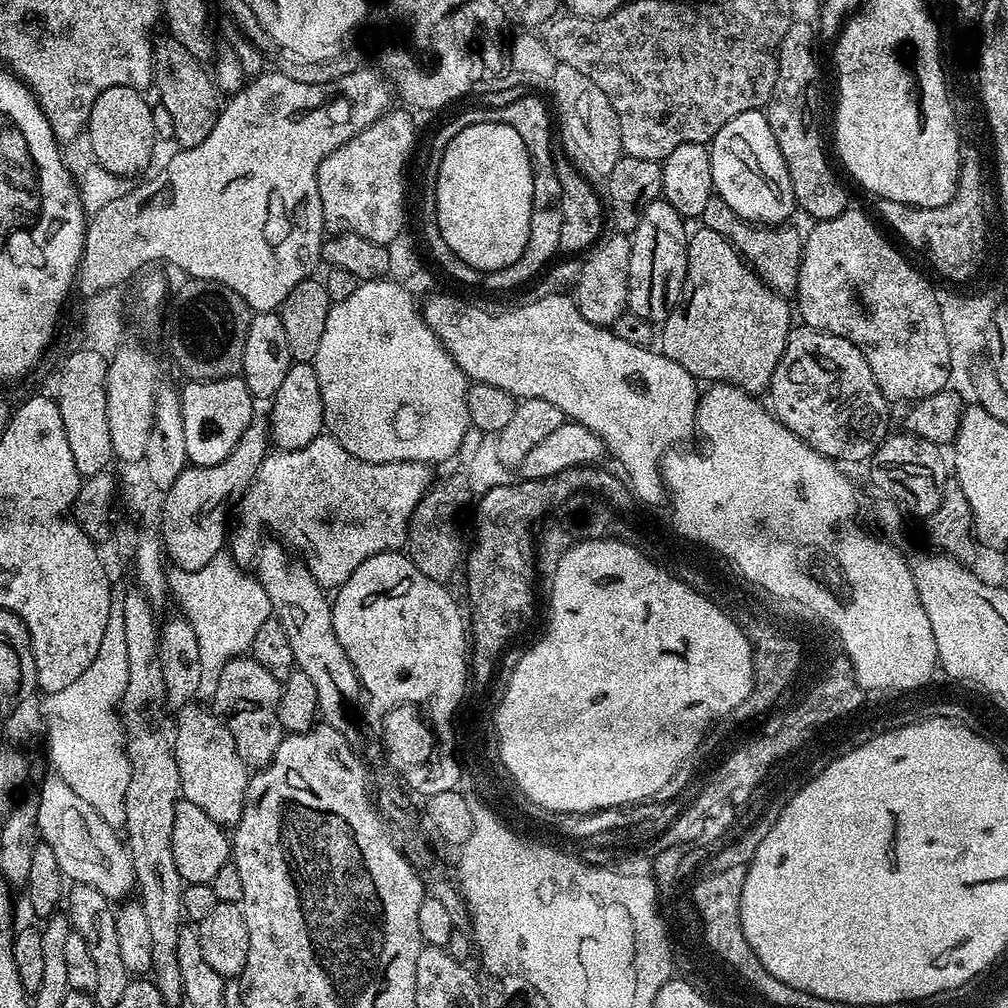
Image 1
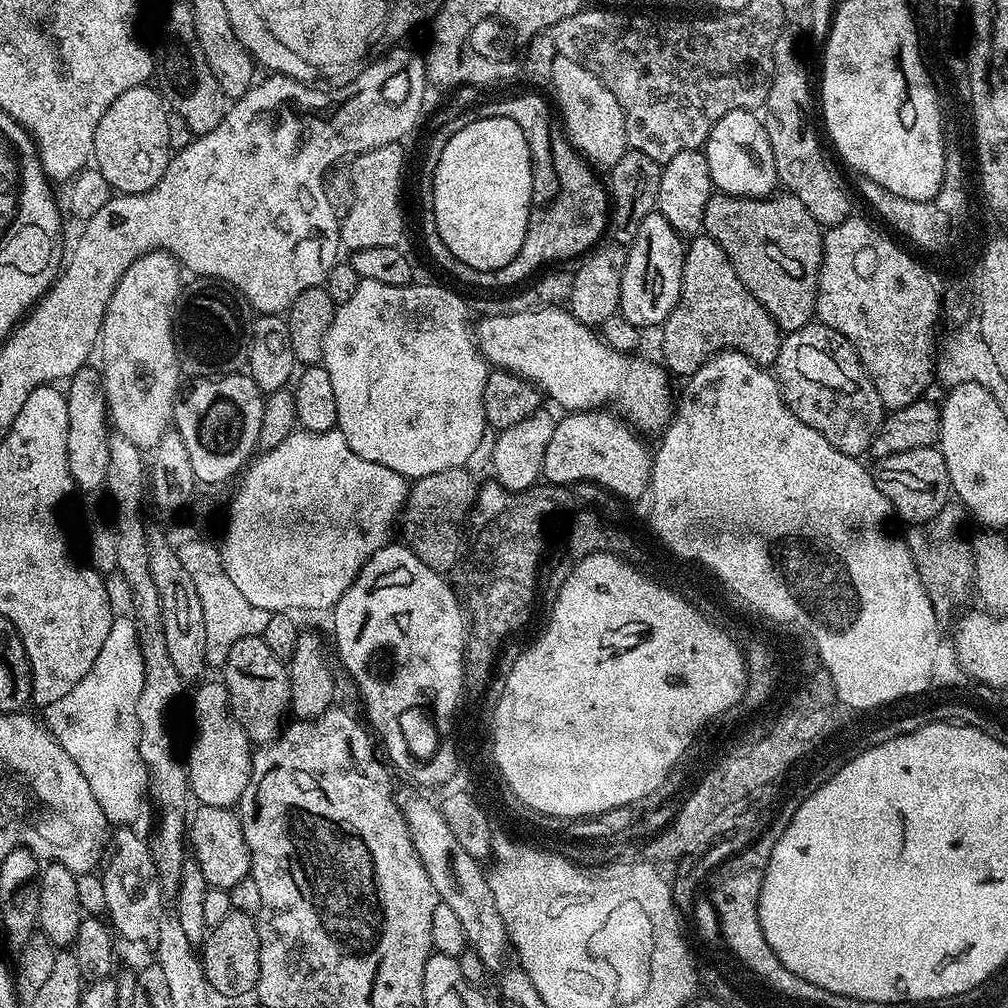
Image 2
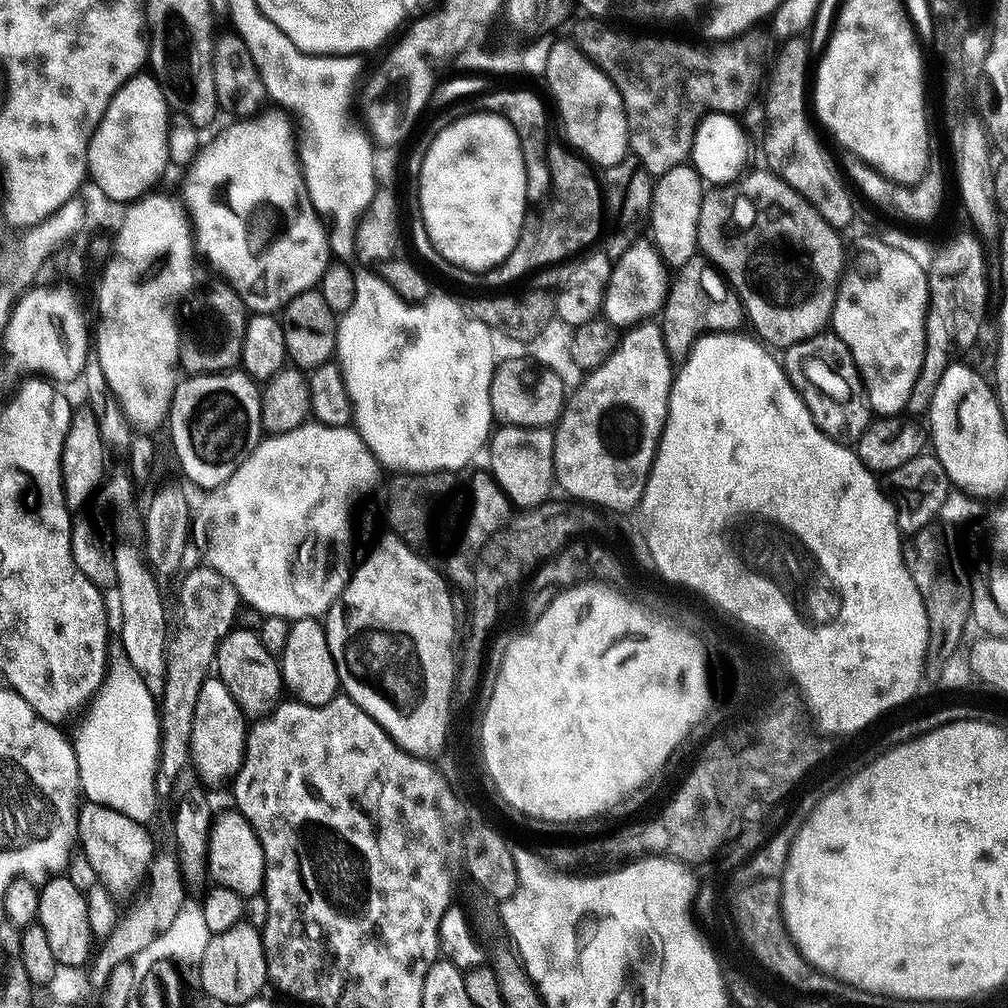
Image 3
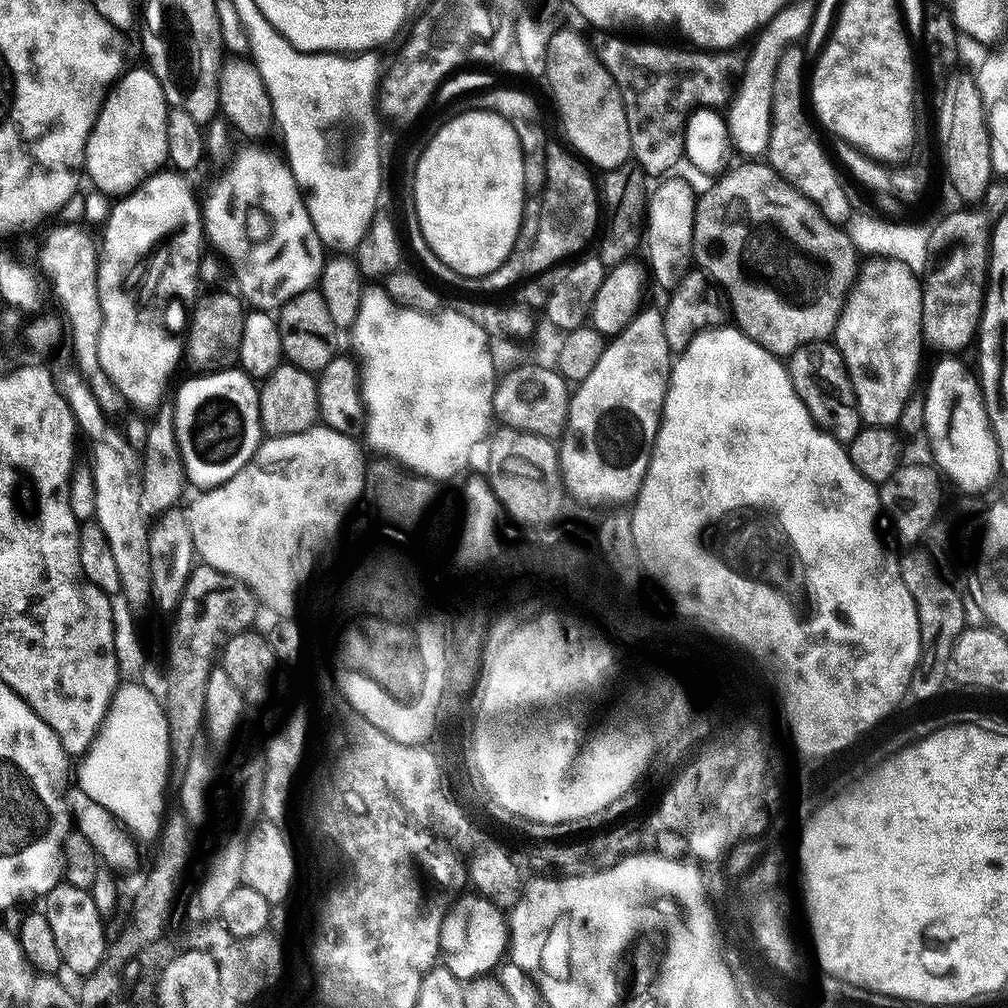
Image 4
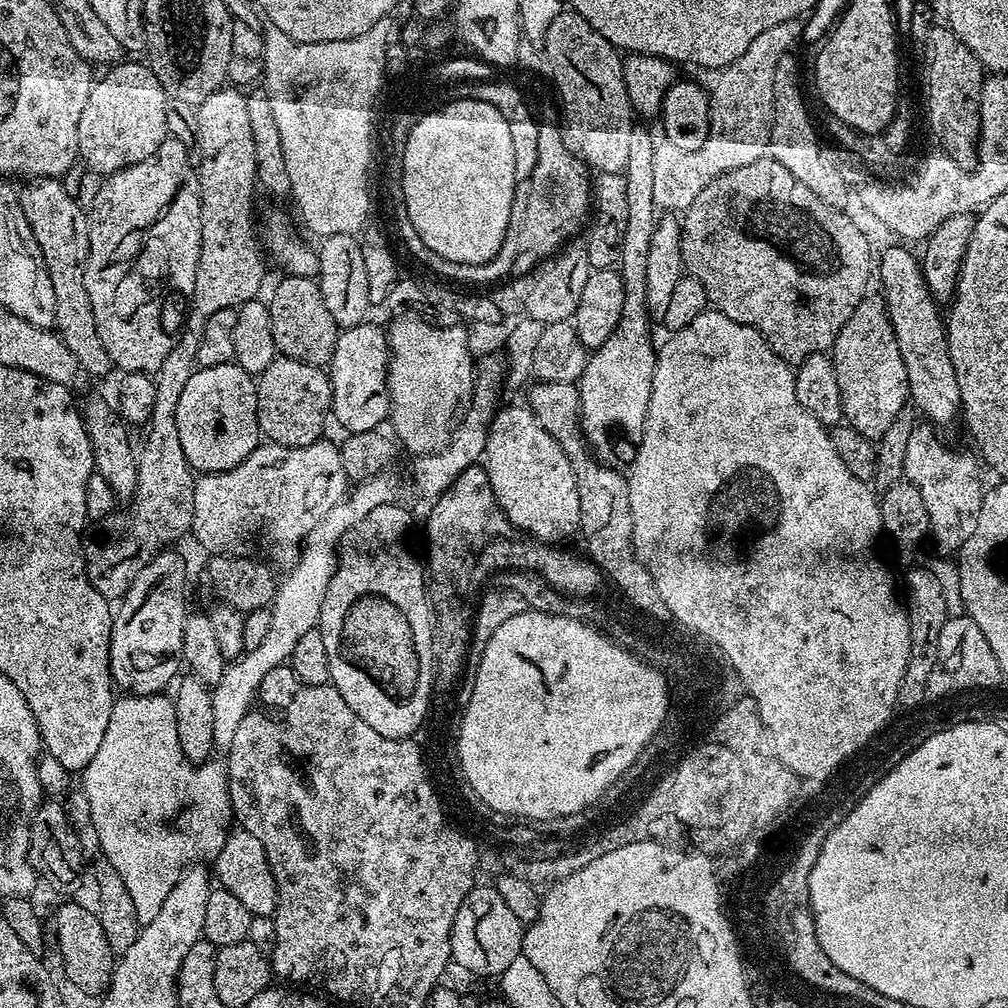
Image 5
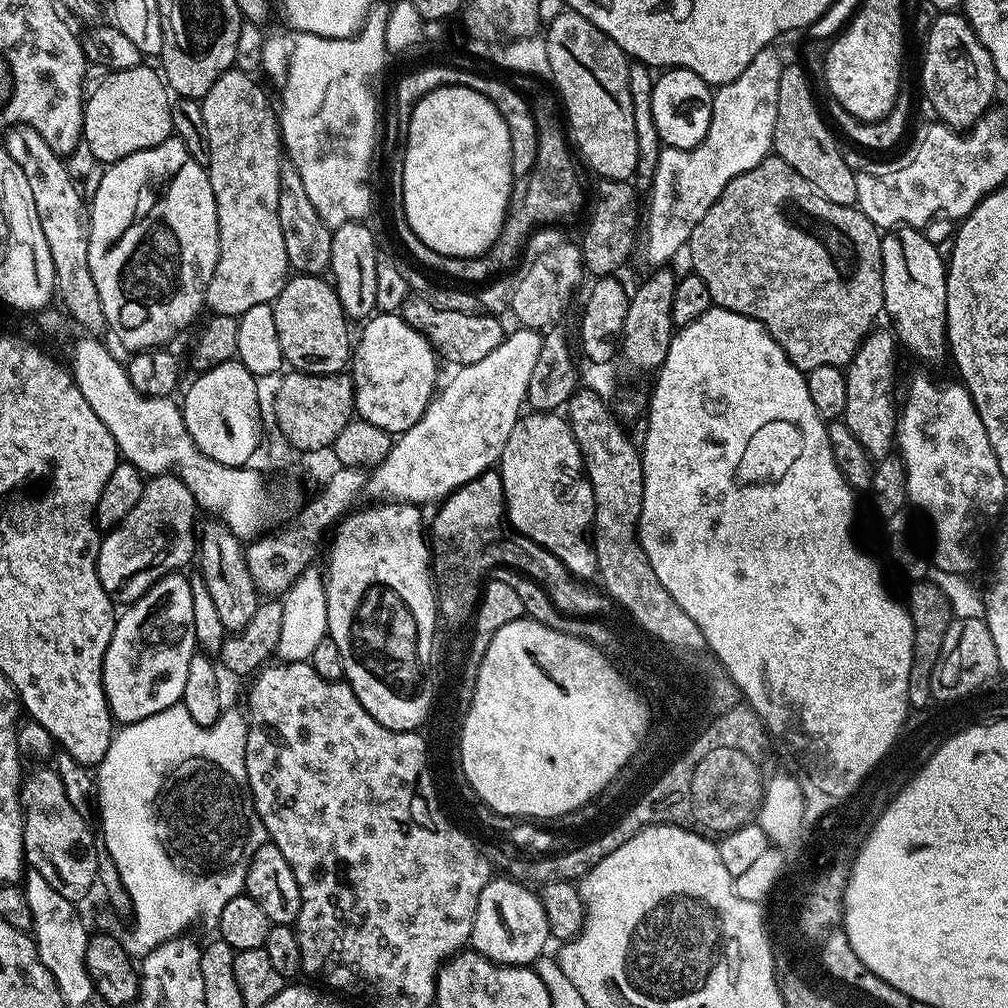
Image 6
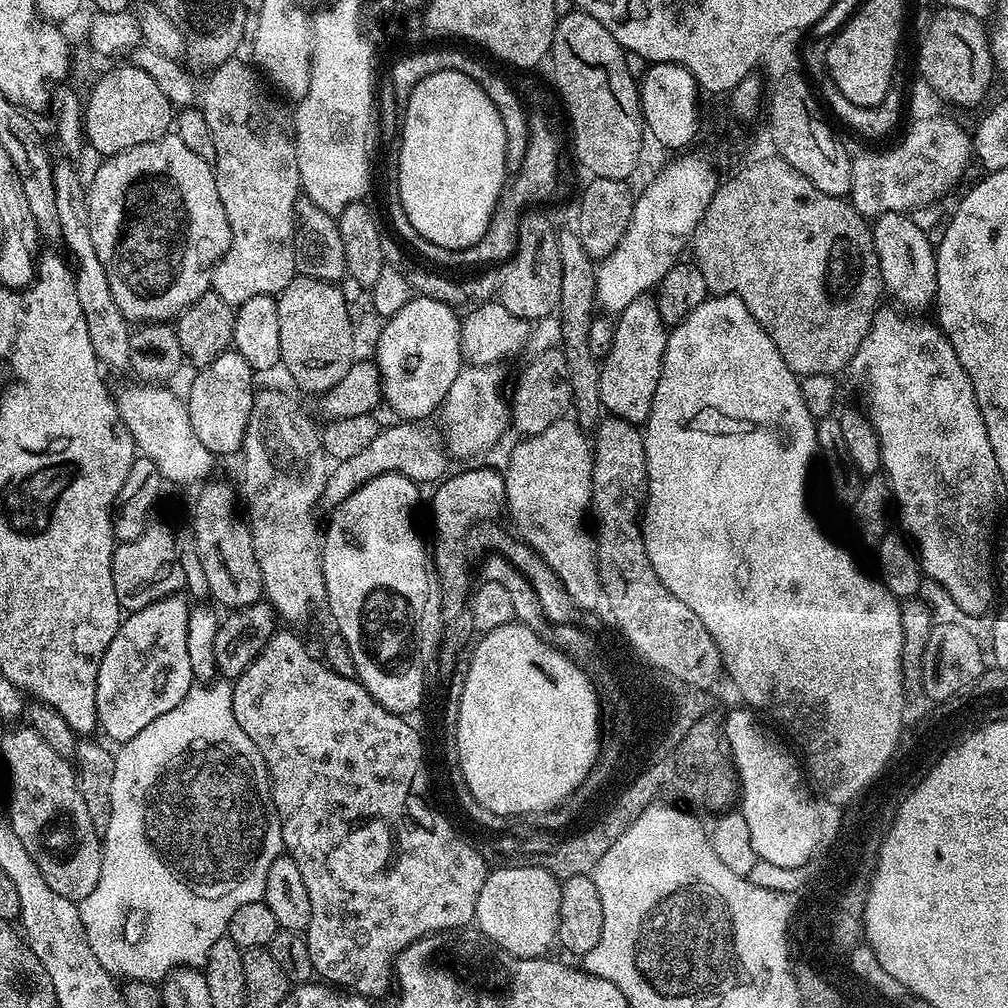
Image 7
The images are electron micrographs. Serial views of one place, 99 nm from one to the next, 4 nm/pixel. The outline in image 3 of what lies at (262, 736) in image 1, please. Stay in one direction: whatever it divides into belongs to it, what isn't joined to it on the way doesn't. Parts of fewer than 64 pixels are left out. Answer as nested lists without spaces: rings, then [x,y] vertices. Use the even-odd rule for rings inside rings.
[[[240,626],[233,627],[232,631],[228,633],[227,636],[223,636],[220,640],[220,645],[216,648],[216,659],[214,661],[214,672],[215,675],[221,680],[224,685],[230,690],[230,694],[234,699],[238,702],[238,706],[244,711],[245,717],[248,718],[261,718],[266,717],[278,704],[280,704],[282,700],[282,695],[280,692],[283,693],[285,691],[284,687],[284,678],[280,675],[280,662],[279,659],[273,653],[268,652],[266,650],[266,646],[262,646],[262,642],[260,641],[260,633],[259,631],[253,630],[252,632],[248,628],[240,628]]]

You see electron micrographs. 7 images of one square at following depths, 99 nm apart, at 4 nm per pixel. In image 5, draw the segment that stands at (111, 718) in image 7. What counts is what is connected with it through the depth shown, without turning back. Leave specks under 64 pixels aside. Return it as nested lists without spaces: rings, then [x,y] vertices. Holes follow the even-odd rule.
[[[161,550],[140,571],[128,595],[123,597],[124,609],[118,612],[112,625],[110,646],[110,670],[112,682],[121,693],[134,696],[155,696],[163,693],[164,687],[177,679],[176,671],[182,668],[184,655],[184,631],[190,615],[188,608],[188,568],[176,550]]]

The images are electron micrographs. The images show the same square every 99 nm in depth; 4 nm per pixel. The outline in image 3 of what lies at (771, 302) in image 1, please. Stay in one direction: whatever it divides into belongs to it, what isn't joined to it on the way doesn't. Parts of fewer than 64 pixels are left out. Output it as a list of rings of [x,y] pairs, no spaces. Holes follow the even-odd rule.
[[[699,254],[675,273],[662,309],[663,316],[664,320],[659,321],[660,333],[664,335],[669,356],[676,362],[683,362],[688,357],[692,345],[701,336],[714,332],[735,333],[739,329],[736,327],[746,320],[744,306],[731,284]]]

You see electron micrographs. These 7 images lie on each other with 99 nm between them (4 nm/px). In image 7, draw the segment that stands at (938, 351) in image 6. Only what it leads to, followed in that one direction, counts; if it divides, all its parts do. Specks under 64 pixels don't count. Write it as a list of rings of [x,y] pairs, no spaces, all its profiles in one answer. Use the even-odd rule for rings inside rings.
[[[887,212],[875,217],[871,221],[872,241],[874,250],[878,254],[878,266],[880,278],[885,293],[893,296],[895,303],[904,310],[916,310],[912,308],[924,308],[933,303],[936,298],[936,250],[933,241],[928,241],[928,236],[912,221],[911,215],[902,212]]]

